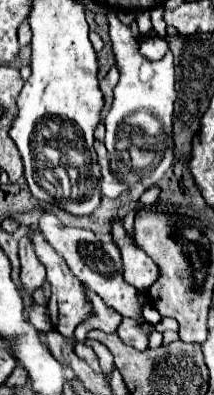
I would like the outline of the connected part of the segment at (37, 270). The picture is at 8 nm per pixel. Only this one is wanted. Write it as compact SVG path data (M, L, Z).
M24 235L18 241L18 247L20 247L20 263L22 263L20 279L22 279L24 287L26 287L26 291L34 293L44 283L44 279L46 279L46 267L36 257L32 241L30 241L28 235Z

